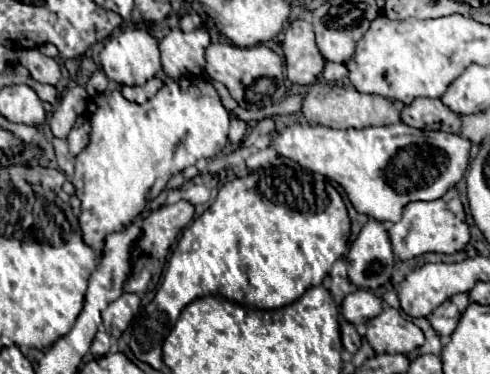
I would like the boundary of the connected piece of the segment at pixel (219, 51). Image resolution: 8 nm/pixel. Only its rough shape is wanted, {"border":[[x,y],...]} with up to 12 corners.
{"border":[[212,43],[206,71],[260,111],[286,97],[282,59],[264,45]]}

